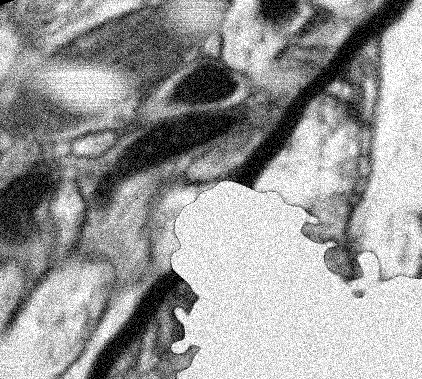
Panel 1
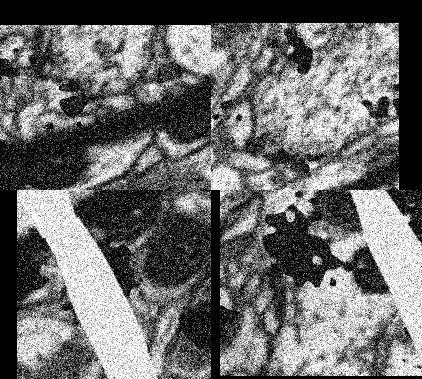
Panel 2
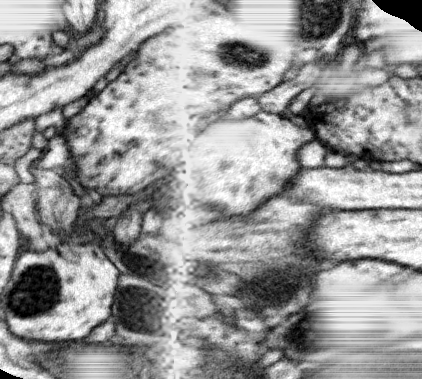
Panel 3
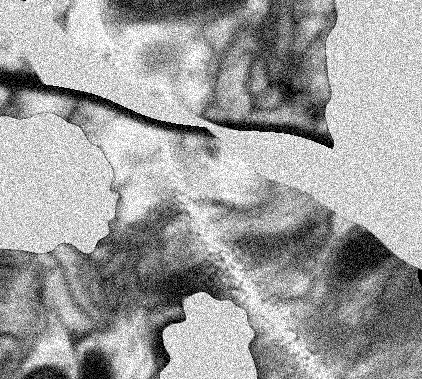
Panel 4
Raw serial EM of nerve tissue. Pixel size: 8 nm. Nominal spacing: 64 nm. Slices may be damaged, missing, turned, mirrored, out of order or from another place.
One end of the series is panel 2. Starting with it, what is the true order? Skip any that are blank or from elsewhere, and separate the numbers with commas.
2, 3, 4, 1

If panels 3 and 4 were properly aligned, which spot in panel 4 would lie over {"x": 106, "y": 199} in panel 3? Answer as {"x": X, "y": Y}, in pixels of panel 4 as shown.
{"x": 119, "y": 242}

